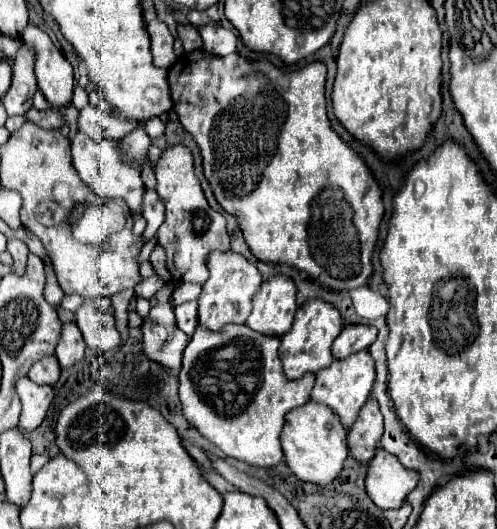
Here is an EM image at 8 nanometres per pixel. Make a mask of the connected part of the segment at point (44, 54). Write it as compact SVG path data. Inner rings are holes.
M27 24L21 38L33 44L37 86L53 108L65 108L73 98L73 68L53 46L51 38L37 26Z

